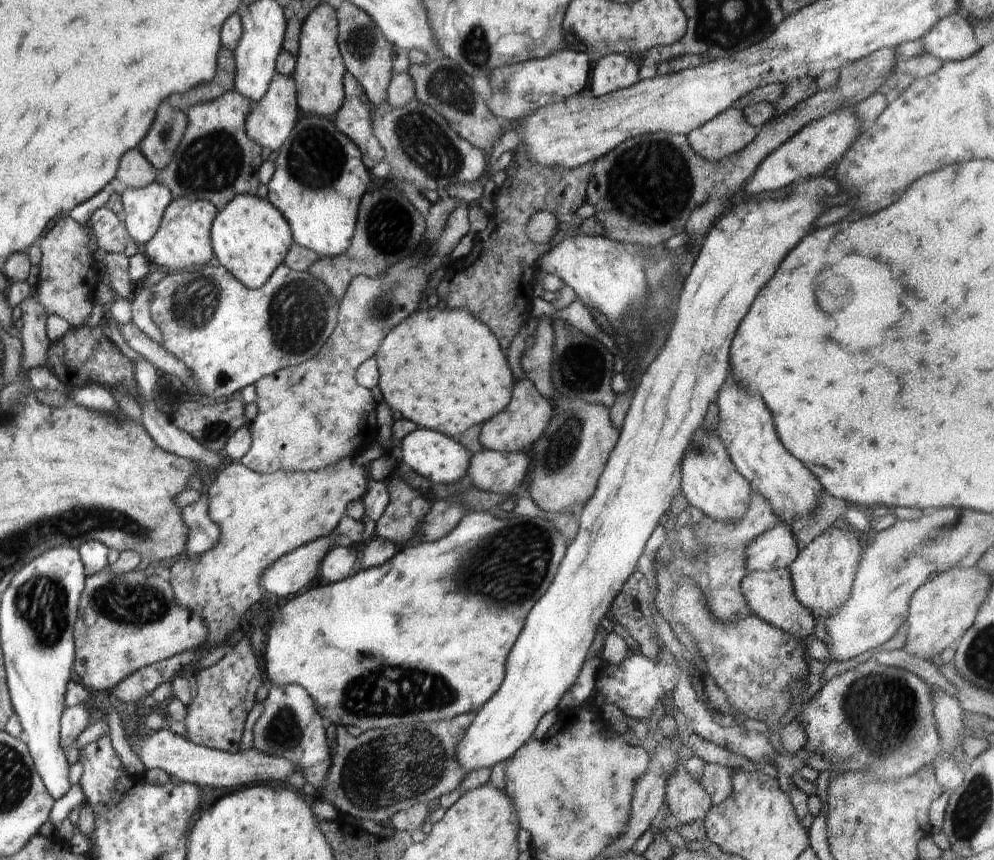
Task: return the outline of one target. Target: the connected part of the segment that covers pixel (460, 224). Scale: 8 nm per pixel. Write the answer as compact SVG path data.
M459 205L446 219L440 238L435 242L435 249L430 253L420 251L412 256L392 263L383 274L375 277L355 276L341 298L337 323L316 356L302 364L280 369L277 373L260 378L256 385L256 406L258 414L250 423L251 447L239 460L247 469L260 474L276 471L319 471L342 462L348 457L357 457L361 452L374 446L379 438L377 423L377 402L370 390L360 386L355 379L357 368L366 359L372 358L380 348L384 337L412 313L418 311L421 296L427 290L430 274L442 267L445 257L458 246L458 242L468 234L468 205Z

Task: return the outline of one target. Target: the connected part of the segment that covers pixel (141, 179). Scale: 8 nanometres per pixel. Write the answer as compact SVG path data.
M140 147L131 148L119 164L118 182L124 182L126 186L132 188L142 188L155 181L158 170L142 154Z

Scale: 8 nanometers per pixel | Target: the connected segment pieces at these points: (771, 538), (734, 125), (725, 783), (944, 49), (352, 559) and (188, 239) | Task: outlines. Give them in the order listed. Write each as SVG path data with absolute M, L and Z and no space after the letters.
M781 523L747 544L745 565L748 571L786 569L799 552L791 527Z
M728 107L716 118L687 134L692 150L709 161L719 161L737 153L757 135L743 115L743 109Z
M704 763L697 781L710 795L712 805L722 802L731 793L731 778L734 771L736 770L721 767L714 763Z
M948 13L920 38L924 53L946 61L961 61L972 56L978 49L972 24L958 15Z
M336 544L324 557L319 568L321 582L335 583L349 577L357 569L359 548Z
M187 198L172 199L172 208L164 211L164 224L160 232L156 231L156 240L146 243L143 248L146 257L155 268L177 272L201 268L215 262L215 254L211 241L211 228L218 214L215 204L205 200L190 200Z

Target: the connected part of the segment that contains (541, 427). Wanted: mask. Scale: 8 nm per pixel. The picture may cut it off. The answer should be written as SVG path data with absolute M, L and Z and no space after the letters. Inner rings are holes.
M528 379L516 380L513 384L512 400L498 415L487 420L482 426L479 441L484 449L498 452L520 453L526 446L534 444L546 430L552 415L556 412L554 404L544 398Z

